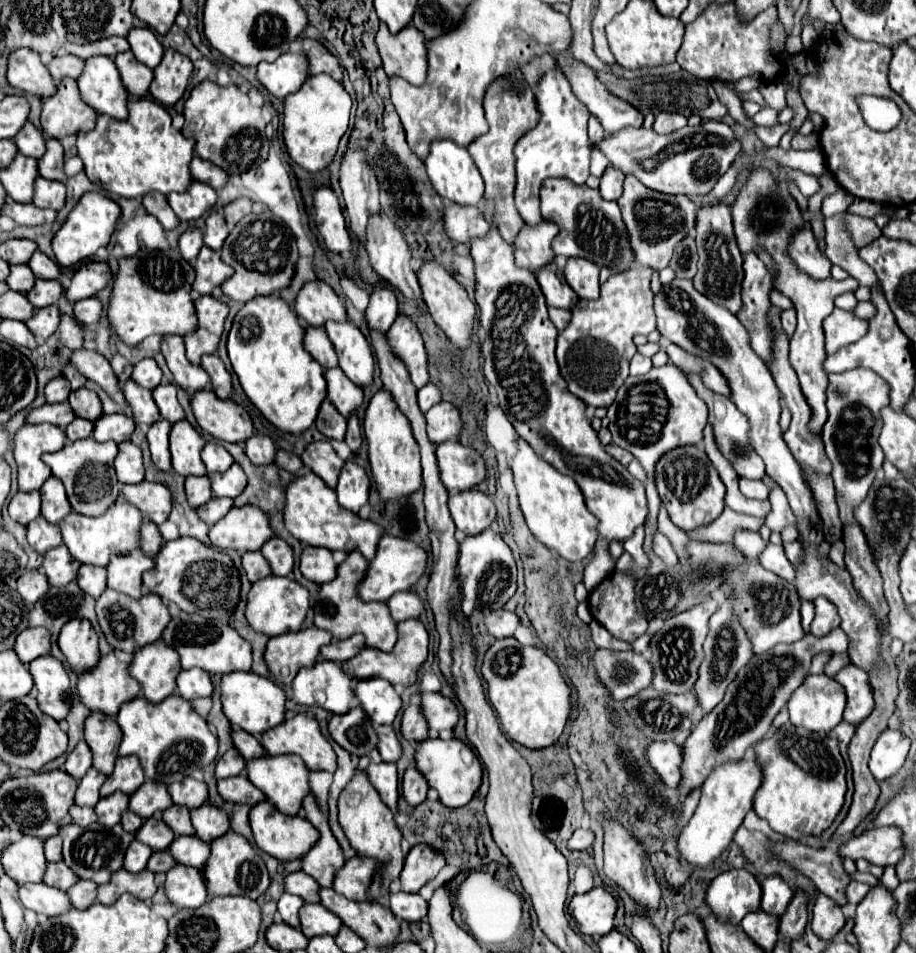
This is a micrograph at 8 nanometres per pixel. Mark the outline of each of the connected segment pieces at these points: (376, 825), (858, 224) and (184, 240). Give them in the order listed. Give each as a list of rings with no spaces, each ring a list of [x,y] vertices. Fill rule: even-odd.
[[[357,770],[353,780],[341,792],[341,798],[339,798],[339,824],[345,832],[351,848],[359,856],[373,858],[381,864],[379,870],[375,872],[375,878],[373,878],[371,886],[369,886],[369,898],[373,902],[383,902],[383,898],[389,894],[391,882],[399,878],[401,868],[403,868],[403,852],[401,852],[401,846],[399,846],[401,832],[395,826],[393,812],[381,802],[379,794],[371,786],[371,782],[367,782],[365,772],[361,772],[361,770]]]
[[[846,214],[845,221],[847,222],[847,230],[855,238],[855,244],[859,248],[867,246],[869,242],[873,242],[875,238],[882,235],[881,229],[877,228],[873,219],[852,217],[852,214]]]
[[[189,228],[179,238],[179,250],[187,260],[195,260],[201,246],[203,246],[203,234],[199,228]]]

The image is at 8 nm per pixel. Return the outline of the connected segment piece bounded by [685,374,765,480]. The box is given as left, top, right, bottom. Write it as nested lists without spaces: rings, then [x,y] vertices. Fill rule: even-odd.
[[[685,374],[689,384],[695,388],[695,392],[699,394],[699,398],[707,404],[709,408],[709,422],[713,426],[713,432],[715,432],[715,442],[717,442],[717,448],[721,450],[721,454],[731,462],[731,466],[735,468],[735,472],[743,478],[753,478],[753,480],[759,480],[765,476],[765,466],[763,466],[763,460],[759,458],[759,454],[755,454],[755,450],[751,450],[751,444],[747,440],[747,430],[749,430],[749,424],[747,424],[747,418],[735,408],[735,404],[723,396],[723,394],[717,394],[713,390],[709,390],[701,376],[699,374]]]

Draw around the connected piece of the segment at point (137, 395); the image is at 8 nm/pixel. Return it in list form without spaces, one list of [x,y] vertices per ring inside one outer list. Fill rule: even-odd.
[[[127,380],[125,388],[123,388],[123,394],[125,394],[125,400],[129,402],[129,406],[133,410],[135,422],[155,424],[157,420],[161,420],[157,404],[155,404],[155,400],[153,400],[149,390],[143,390],[141,386],[137,386],[131,380]]]

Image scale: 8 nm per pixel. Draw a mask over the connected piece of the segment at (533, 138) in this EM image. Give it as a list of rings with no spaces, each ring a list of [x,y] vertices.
[[[555,68],[543,74],[537,86],[537,108],[541,114],[539,124],[519,138],[515,144],[517,152],[517,188],[515,188],[515,206],[523,222],[537,226],[543,222],[539,210],[539,188],[545,178],[563,176],[575,184],[585,184],[589,178],[589,156],[591,140],[587,136],[587,118],[589,110],[579,98],[571,92],[567,76]]]

